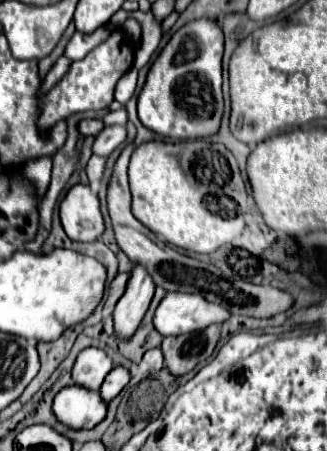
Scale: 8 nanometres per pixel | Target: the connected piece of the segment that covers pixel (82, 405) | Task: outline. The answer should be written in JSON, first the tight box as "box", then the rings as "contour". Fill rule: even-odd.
{"box":[51,385,107,429],"contour":[[[77,385],[61,389],[51,409],[57,421],[69,429],[93,429],[107,413],[107,405],[101,401],[99,393],[91,393]]]}

